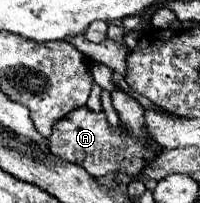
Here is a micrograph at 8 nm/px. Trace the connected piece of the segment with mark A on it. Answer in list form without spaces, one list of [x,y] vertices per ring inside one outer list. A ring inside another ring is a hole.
[[[89,107],[73,109],[71,113],[67,113],[67,117],[63,117],[63,121],[57,121],[49,145],[51,153],[61,157],[63,161],[81,165],[93,177],[103,177],[117,171],[139,175],[147,161],[151,161],[151,157],[161,151],[159,145],[153,145],[153,149],[145,149],[145,145],[131,139],[123,127],[109,127],[105,113],[93,113]]]

